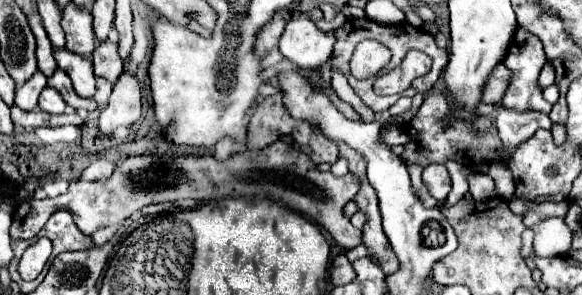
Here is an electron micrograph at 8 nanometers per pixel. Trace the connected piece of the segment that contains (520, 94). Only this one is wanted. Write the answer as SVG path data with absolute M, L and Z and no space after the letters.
M523 27L517 29L515 37L513 37L513 47L517 49L517 53L507 53L503 63L509 67L509 71L513 73L511 75L511 85L509 89L505 91L505 97L503 97L503 105L505 107L511 107L511 109L517 109L517 111L527 111L527 109L533 109L533 111L543 111L543 113L549 113L551 111L551 103L543 99L543 89L539 87L537 79L539 79L539 71L541 67L545 65L547 57L545 57L545 51L543 51L543 45L541 45L541 39L537 39L537 35L525 31Z

